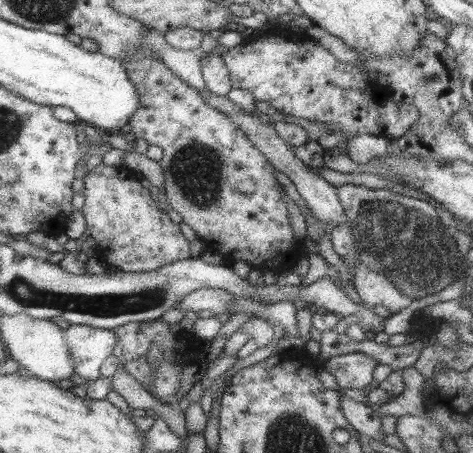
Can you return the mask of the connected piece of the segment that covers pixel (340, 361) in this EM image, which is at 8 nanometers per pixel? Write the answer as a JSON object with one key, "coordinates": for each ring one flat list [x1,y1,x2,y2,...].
{"coordinates":[[361,353,333,356,322,367,333,376,341,389,362,389,372,379,378,363,369,355]]}

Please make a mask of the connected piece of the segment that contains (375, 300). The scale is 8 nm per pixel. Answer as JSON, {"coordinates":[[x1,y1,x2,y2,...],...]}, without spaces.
{"coordinates":[[361,261,355,262,352,282,365,305,383,305,391,314,395,314,411,304,411,297,397,291,397,287,381,273,369,271]]}

